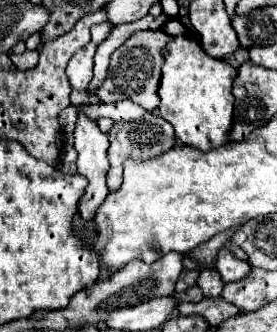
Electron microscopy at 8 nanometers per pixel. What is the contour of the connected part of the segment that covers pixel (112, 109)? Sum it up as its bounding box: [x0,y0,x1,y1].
[81,100,147,122]

